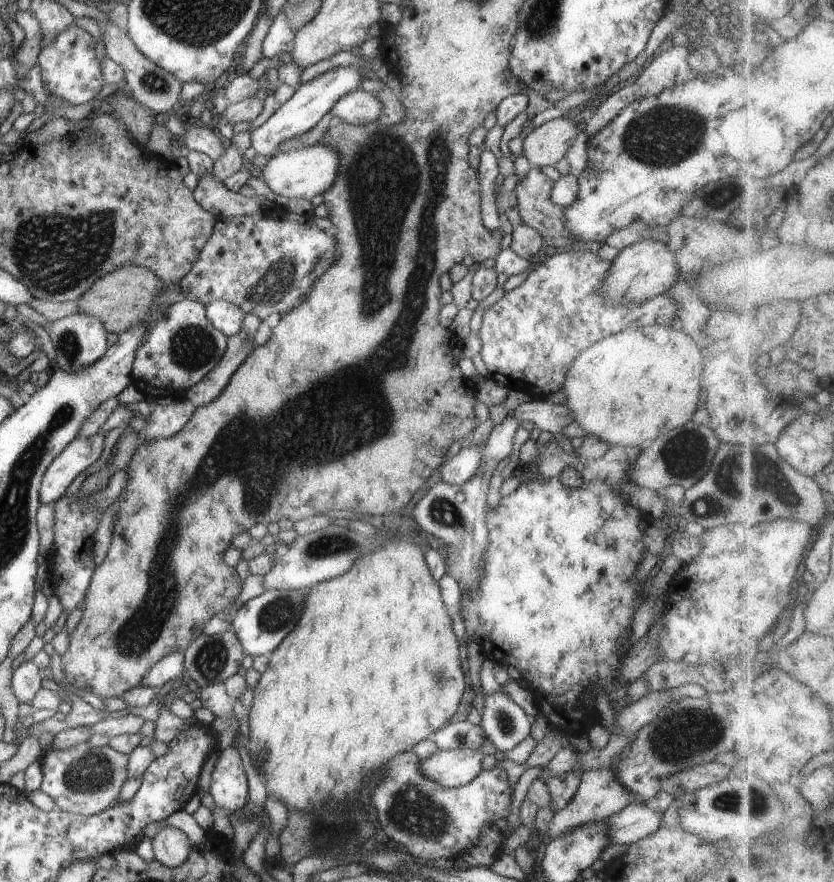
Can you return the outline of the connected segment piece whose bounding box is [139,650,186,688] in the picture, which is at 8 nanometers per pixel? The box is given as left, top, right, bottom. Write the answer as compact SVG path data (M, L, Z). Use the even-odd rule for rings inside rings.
M173 650L167 654L161 661L158 661L144 675L139 682L144 687L162 688L168 682L174 682L180 676L186 679L184 655L178 650Z

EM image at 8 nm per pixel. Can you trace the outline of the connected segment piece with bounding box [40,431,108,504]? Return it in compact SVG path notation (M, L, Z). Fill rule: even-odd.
M98 431L95 435L76 437L48 465L41 480L41 504L48 504L62 497L74 478L102 456L104 438L107 435L108 432L103 434Z

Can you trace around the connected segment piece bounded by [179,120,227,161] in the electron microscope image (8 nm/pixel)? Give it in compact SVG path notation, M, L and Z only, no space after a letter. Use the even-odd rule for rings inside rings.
M186 121L186 135L180 142L190 151L200 151L207 154L213 161L218 160L226 151L220 134L217 130L211 130L206 126L191 126L190 121Z

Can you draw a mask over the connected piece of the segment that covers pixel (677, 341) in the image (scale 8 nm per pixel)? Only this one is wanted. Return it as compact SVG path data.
M670 325L648 326L634 332L620 332L589 346L571 364L563 382L567 405L586 435L621 447L640 447L656 437L692 421L700 400L702 366L696 358L700 348L684 332Z

